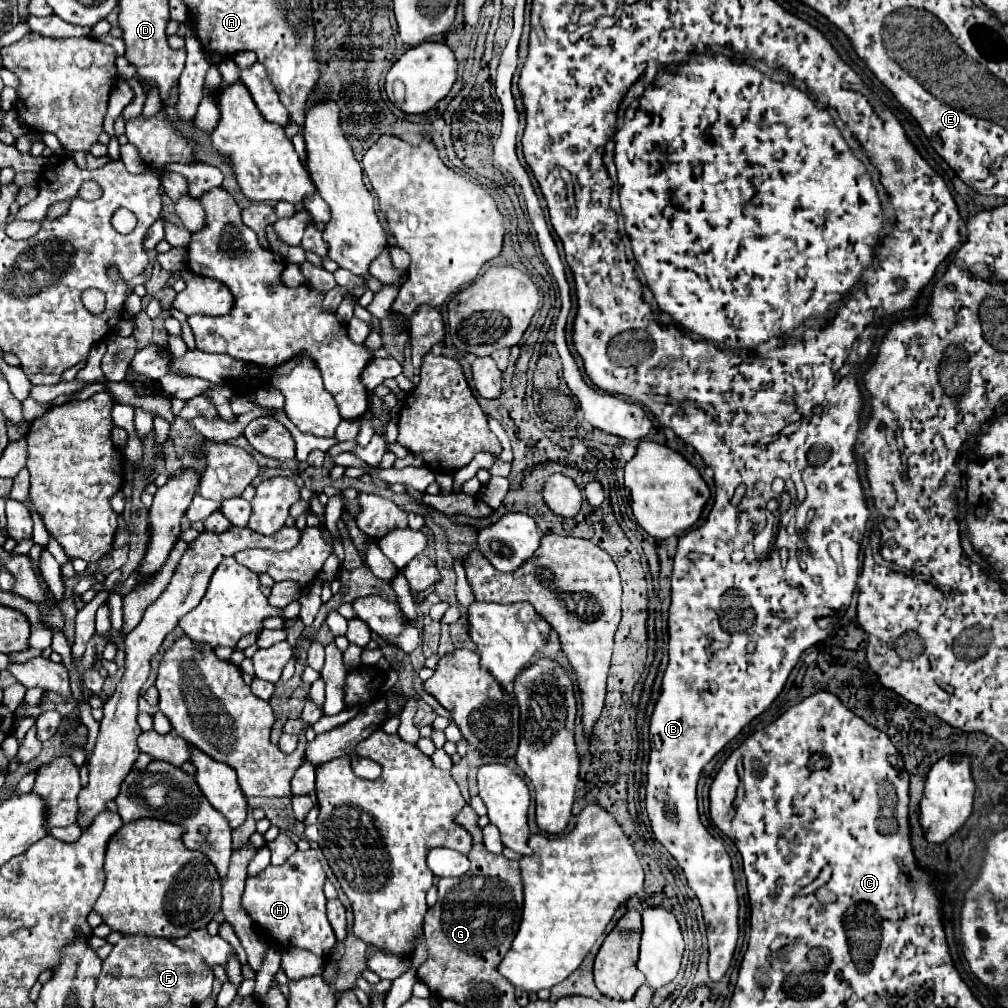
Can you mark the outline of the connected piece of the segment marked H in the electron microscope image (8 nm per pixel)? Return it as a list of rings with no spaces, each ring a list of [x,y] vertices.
[[[296,851],[286,859],[286,863],[278,867],[268,865],[258,877],[246,879],[242,905],[252,917],[256,929],[272,947],[286,951],[296,945],[318,957],[328,957],[330,949],[336,945],[336,935],[326,919],[326,897],[322,891],[324,881],[326,875],[316,851]]]

